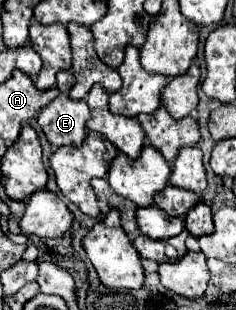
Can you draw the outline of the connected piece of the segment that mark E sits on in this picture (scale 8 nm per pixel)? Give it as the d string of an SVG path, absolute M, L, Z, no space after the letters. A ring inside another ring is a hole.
M72 70L58 72L56 80L60 94L38 114L38 124L52 146L80 146L86 138L86 120L90 118L88 104L68 98L74 86Z

